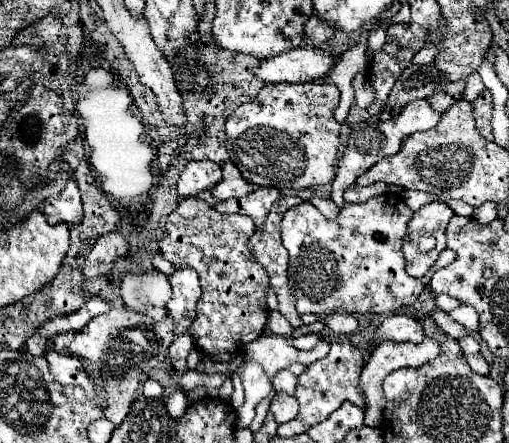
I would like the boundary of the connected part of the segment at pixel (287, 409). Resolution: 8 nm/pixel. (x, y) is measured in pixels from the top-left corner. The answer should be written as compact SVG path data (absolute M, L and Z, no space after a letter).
M275 393L273 399L271 399L271 407L269 409L273 411L275 421L281 425L281 423L291 421L295 417L299 405L297 405L297 399L295 397L285 395L285 393Z

